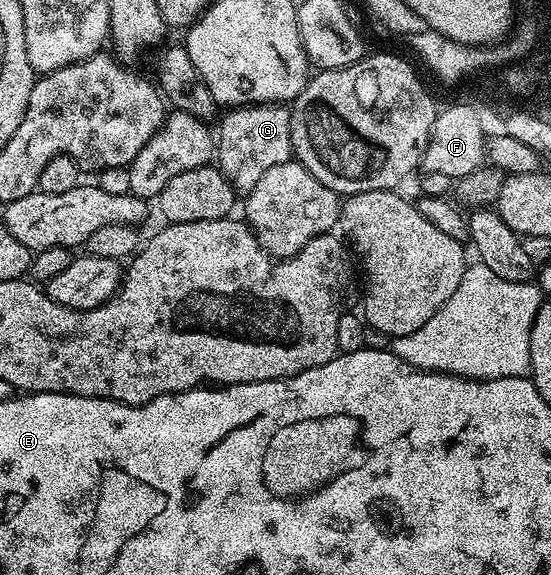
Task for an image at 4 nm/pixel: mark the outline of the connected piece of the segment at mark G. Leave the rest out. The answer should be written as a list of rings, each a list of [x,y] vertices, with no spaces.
[[[249,104],[242,108],[229,108],[223,116],[214,144],[214,160],[220,173],[232,183],[237,193],[252,192],[254,186],[258,186],[258,178],[262,178],[270,166],[282,166],[282,162],[293,159],[290,142],[292,113],[285,105]]]

